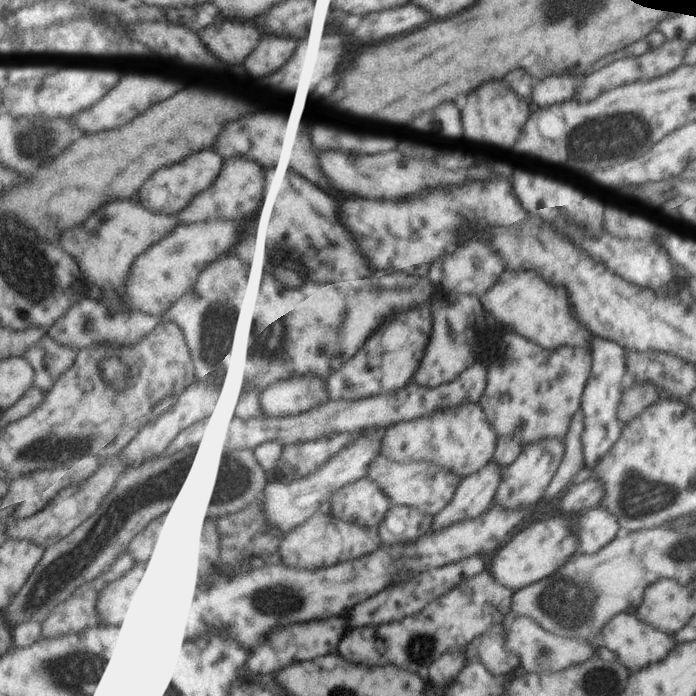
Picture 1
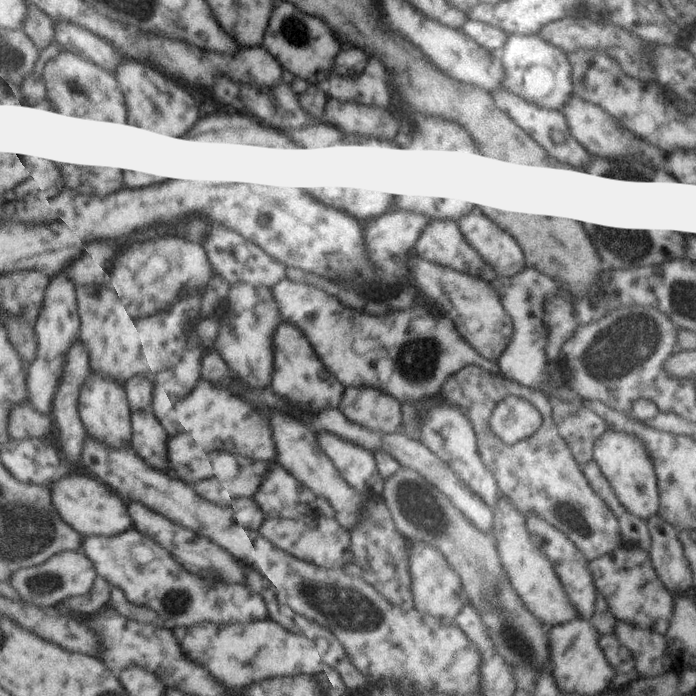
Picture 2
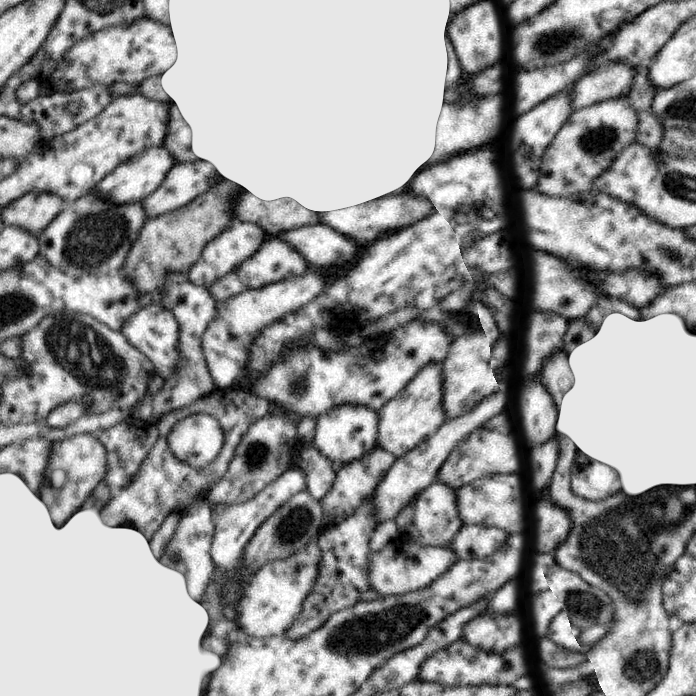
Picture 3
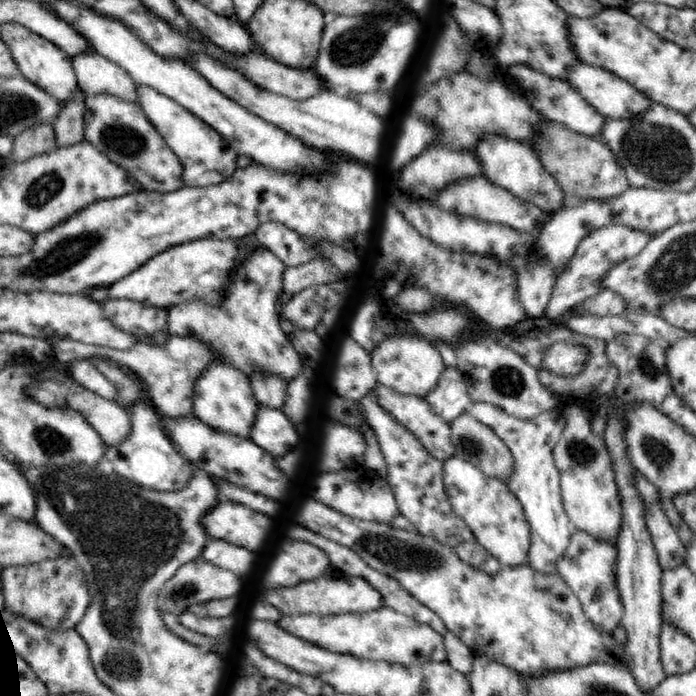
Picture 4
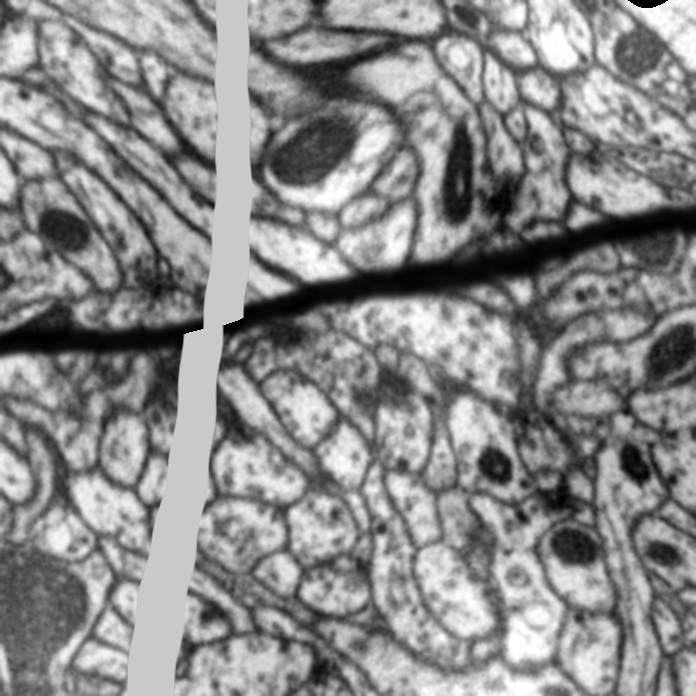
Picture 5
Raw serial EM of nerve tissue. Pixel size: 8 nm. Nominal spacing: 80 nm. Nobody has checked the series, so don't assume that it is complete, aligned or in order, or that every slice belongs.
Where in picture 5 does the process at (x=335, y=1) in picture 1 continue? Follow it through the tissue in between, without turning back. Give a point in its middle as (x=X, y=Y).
(x=401, y=7)

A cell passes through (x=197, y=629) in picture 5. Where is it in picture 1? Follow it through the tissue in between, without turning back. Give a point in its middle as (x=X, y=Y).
(x=534, y=553)

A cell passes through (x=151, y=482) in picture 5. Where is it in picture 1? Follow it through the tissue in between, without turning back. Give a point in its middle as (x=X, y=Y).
(x=473, y=497)

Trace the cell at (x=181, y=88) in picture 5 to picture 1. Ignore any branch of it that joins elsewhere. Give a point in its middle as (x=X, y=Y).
(x=492, y=122)

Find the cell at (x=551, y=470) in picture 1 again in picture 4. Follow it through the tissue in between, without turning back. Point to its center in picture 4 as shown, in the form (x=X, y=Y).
(x=224, y=401)

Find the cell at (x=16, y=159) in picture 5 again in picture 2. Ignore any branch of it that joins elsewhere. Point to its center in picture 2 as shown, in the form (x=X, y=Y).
(x=72, y=38)

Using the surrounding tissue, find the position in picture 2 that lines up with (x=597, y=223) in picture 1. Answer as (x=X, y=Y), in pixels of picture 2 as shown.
(x=117, y=195)

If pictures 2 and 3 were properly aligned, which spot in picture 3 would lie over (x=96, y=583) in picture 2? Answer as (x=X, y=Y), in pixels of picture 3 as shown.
(x=550, y=642)

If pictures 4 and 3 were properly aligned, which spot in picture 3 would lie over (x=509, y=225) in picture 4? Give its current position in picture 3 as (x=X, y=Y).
(x=237, y=292)

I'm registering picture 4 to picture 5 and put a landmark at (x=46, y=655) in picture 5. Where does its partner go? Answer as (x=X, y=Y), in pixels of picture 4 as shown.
(x=139, y=576)

